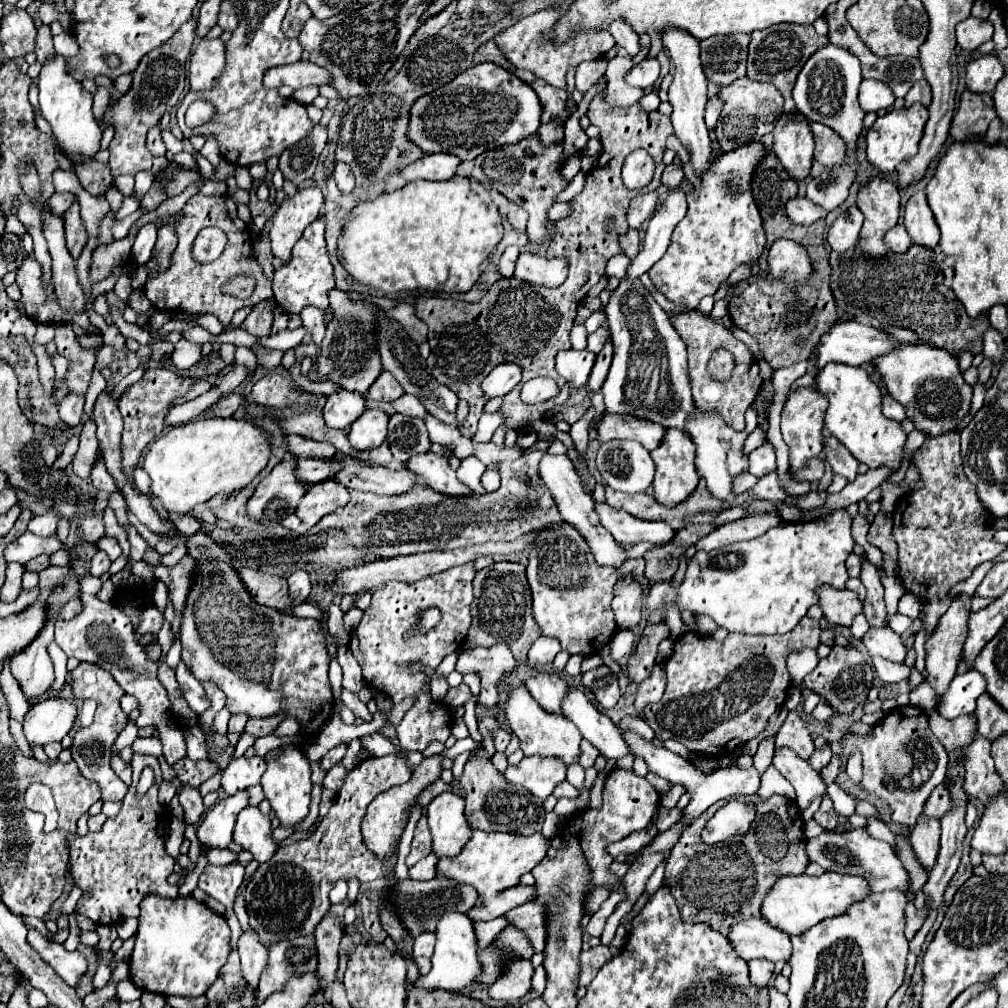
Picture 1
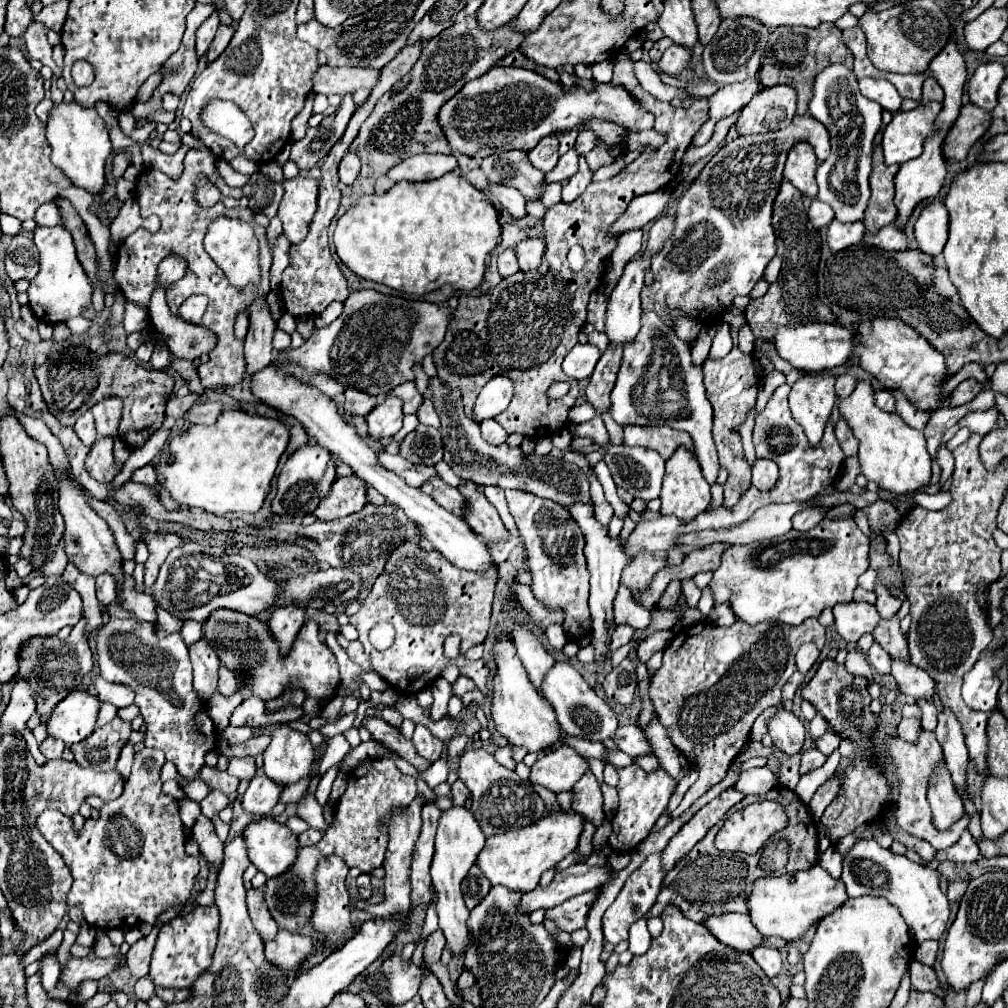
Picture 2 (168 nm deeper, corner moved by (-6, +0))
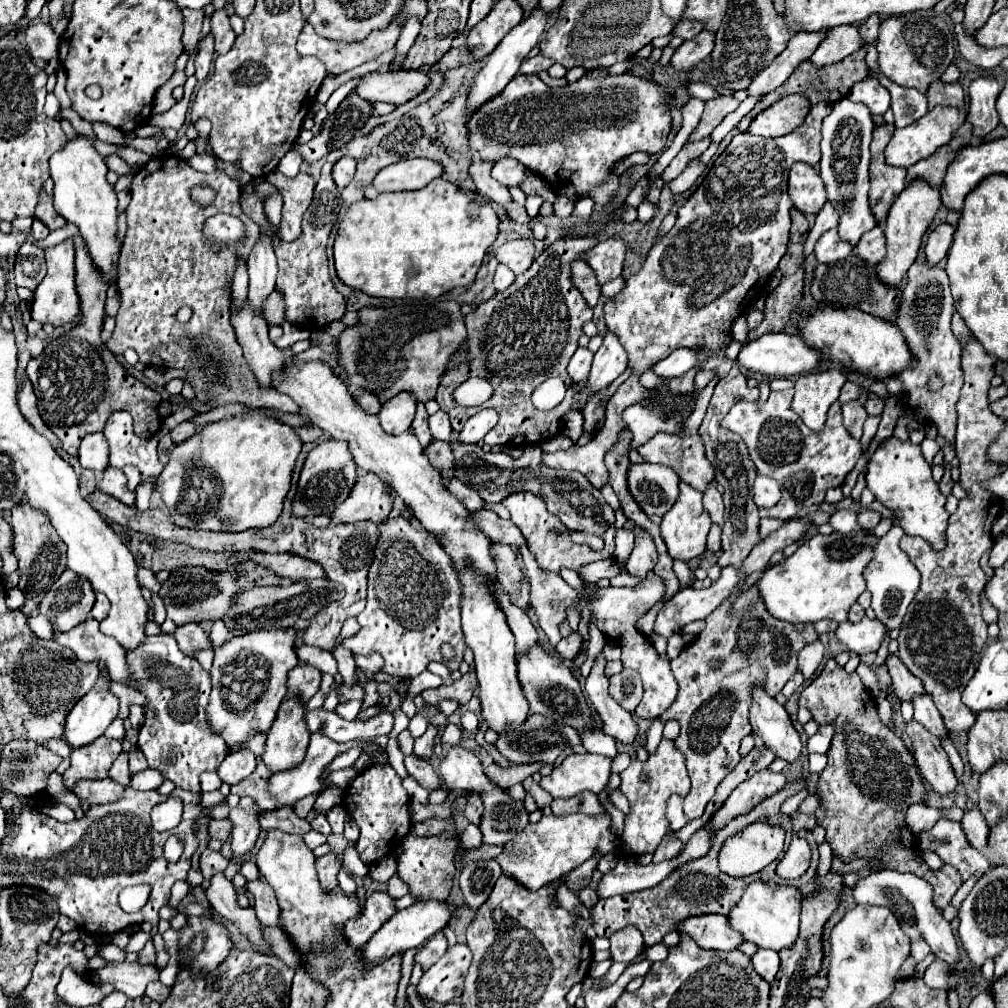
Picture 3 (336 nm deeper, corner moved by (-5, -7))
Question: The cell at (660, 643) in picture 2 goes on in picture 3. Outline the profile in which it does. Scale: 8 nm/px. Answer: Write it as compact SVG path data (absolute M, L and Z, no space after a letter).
M623 669L621 673L613 675L609 679L609 693L611 697L623 707L627 709L629 713L635 711L635 707L639 705L641 701L641 695L643 695L643 683L641 683L641 677L637 671L633 669Z

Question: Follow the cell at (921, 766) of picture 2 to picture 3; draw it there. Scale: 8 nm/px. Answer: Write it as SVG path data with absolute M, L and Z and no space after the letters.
M941 819L931 831L917 835L919 849L935 851L943 863L953 865L963 881L971 877L981 877L989 869L989 861L969 845L965 833L957 821Z

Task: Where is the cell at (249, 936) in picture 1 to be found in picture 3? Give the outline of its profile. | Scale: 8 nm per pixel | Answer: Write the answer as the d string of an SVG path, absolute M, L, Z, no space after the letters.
M259 877L255 881L247 881L245 889L255 897L253 909L259 917L259 921L263 925L277 925L279 905L277 905L277 897L275 897L275 891L271 889L271 885L267 881L263 881L263 877Z

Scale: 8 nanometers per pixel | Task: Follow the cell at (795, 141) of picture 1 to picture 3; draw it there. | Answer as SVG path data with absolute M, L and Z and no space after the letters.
M795 163L789 171L789 189L787 189L795 209L799 209L803 215L817 215L827 201L823 181L815 173L811 165Z

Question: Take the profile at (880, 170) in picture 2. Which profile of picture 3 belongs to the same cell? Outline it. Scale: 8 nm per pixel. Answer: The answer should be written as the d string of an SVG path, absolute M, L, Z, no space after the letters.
M883 123L875 125L873 141L871 141L871 165L869 165L869 177L871 177L871 191L869 191L869 203L871 211L877 219L877 223L883 227L885 217L889 213L891 203L897 199L897 195L905 189L905 169L903 167L891 167L885 163L883 151L895 131L895 125Z

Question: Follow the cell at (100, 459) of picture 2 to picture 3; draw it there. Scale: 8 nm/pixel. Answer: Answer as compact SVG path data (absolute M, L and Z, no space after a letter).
M107 467L107 469L103 471L101 481L99 481L99 489L101 489L103 493L107 493L107 495L119 499L119 501L125 503L125 505L135 505L135 491L129 491L129 489L125 487L125 483L127 483L127 479L125 479L125 475L123 475L121 469Z

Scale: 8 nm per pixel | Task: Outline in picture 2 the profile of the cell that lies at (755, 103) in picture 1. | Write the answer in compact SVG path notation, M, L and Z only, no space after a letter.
M790 86L760 88L742 108L734 128L738 136L784 130L796 114L796 92Z

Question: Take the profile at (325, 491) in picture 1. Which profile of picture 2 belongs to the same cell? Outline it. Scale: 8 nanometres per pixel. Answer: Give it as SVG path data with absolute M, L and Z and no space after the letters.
M336 478L328 496L320 500L320 506L314 510L314 516L322 522L344 518L352 512L362 510L366 504L366 486L360 478Z

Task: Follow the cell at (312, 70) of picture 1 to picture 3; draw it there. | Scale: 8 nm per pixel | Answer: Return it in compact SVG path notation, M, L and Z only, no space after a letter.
M385 71L385 73L369 73L361 79L359 87L353 91L363 99L375 103L385 101L393 105L403 105L425 91L429 83L429 75L421 71Z

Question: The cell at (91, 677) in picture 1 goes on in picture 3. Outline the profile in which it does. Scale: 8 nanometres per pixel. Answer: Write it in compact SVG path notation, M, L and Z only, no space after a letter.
M107 737L95 739L91 745L83 745L71 751L71 765L63 773L63 783L67 789L83 779L105 779L111 763L121 753L121 741Z

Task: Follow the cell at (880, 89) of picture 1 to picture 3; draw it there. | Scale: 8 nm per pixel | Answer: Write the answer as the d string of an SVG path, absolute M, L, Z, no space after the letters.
M867 77L851 87L847 99L867 105L873 115L883 115L889 109L891 97L889 97L889 91L877 79Z

